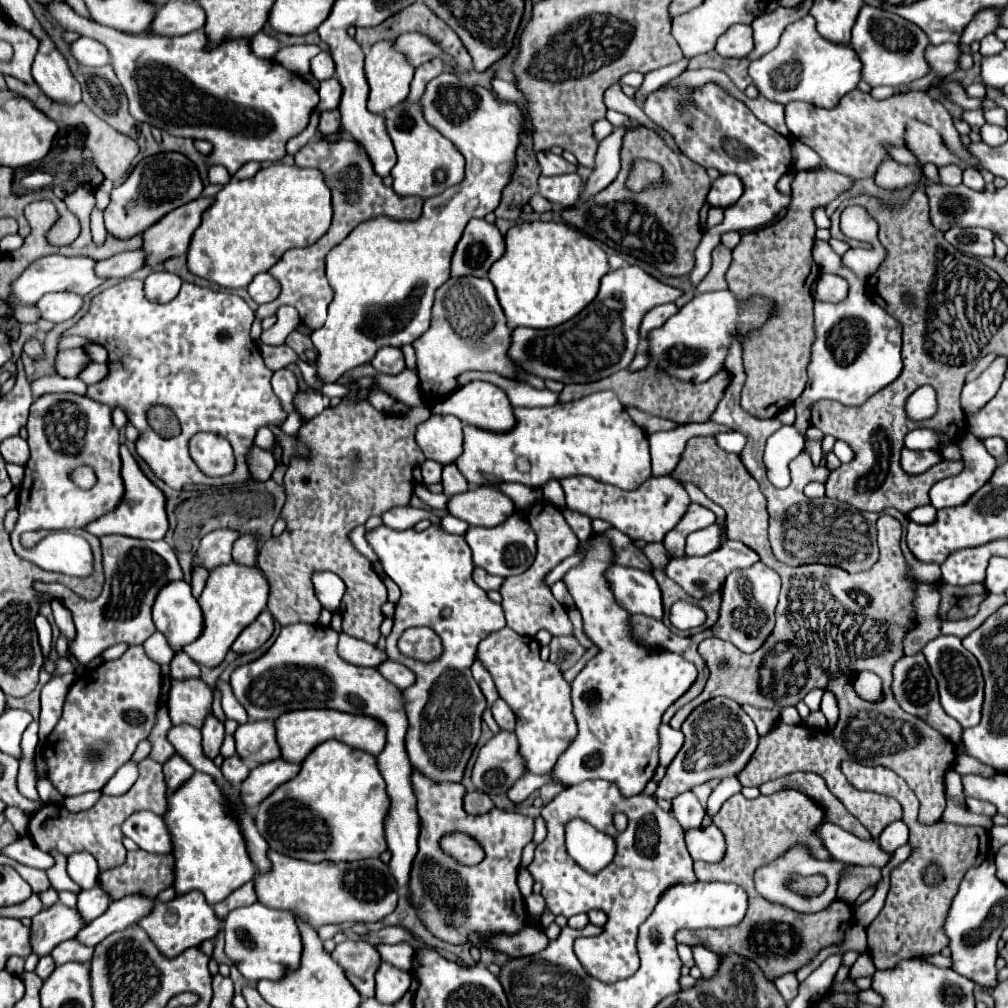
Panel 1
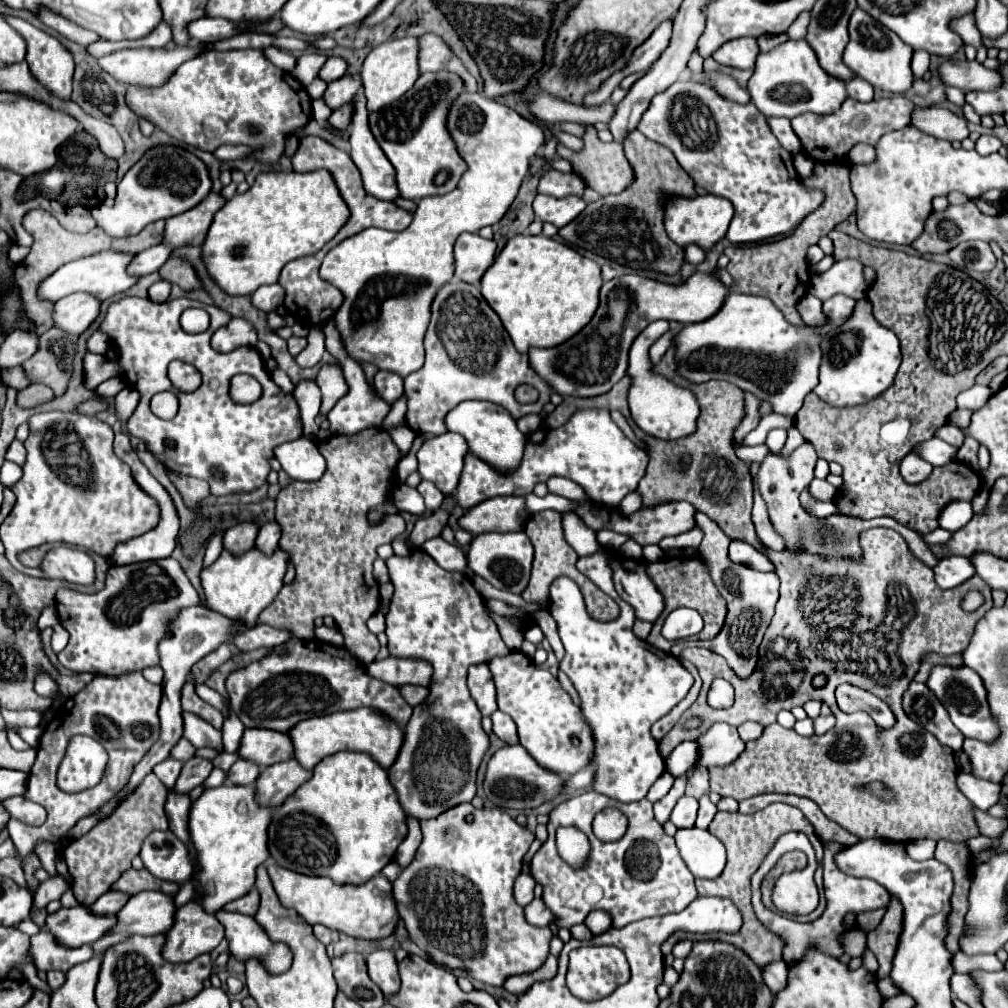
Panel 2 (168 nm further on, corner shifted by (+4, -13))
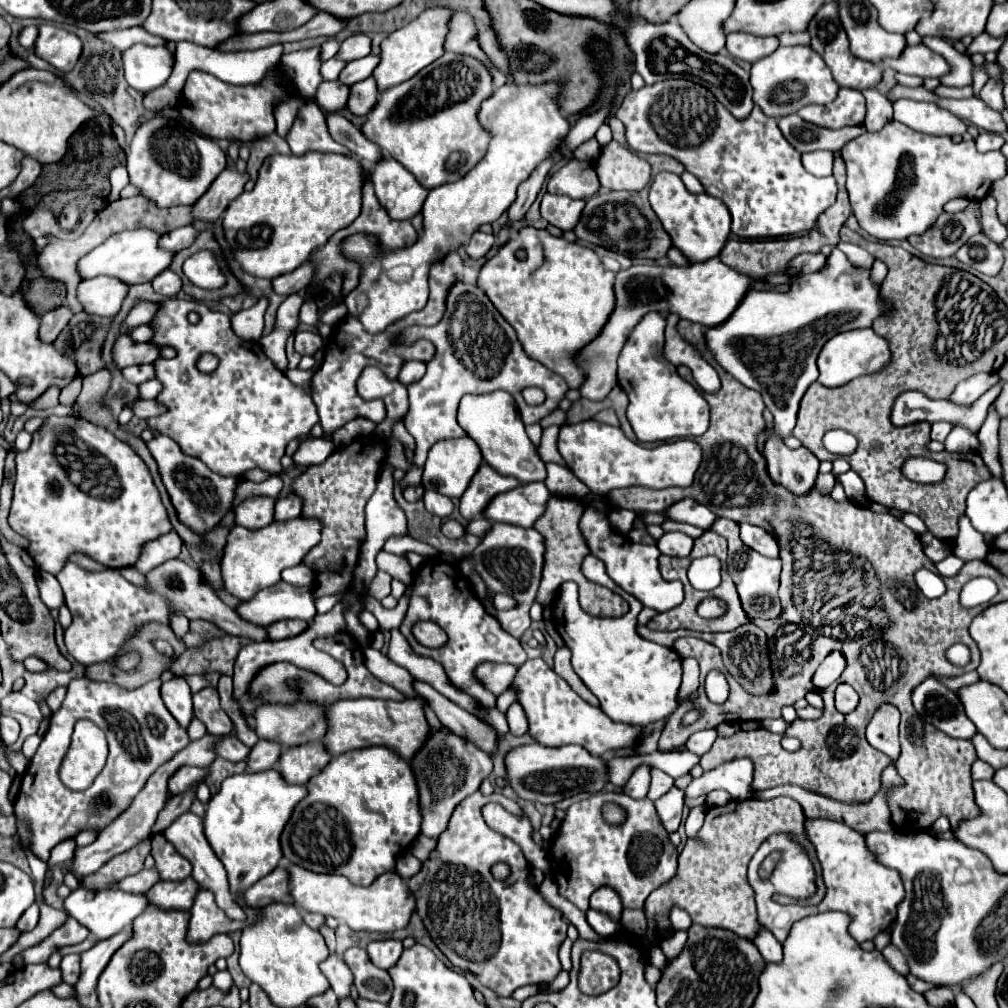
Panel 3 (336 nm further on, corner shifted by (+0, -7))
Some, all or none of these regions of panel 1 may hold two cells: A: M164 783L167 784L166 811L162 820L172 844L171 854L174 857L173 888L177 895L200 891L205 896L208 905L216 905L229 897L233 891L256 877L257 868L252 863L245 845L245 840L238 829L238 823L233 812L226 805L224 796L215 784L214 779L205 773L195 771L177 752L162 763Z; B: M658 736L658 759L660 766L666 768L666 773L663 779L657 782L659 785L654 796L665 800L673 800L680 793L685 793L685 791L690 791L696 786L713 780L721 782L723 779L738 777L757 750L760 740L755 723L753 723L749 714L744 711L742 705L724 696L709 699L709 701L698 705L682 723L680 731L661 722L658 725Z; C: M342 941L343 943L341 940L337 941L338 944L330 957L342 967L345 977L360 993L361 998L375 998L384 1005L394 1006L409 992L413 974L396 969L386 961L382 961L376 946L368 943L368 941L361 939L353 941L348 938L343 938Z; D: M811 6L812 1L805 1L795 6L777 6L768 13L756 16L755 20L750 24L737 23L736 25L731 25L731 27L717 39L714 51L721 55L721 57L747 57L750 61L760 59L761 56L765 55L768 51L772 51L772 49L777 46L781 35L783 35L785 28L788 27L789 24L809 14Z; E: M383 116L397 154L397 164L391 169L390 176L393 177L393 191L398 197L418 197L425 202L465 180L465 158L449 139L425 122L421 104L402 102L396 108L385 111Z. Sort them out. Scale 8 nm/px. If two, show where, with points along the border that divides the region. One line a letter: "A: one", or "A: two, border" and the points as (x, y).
A: two, border (194, 770), (176, 788), (168, 791)
B: two, border (680, 731), (682, 736), (681, 745), (666, 768)
C: two, border (382, 961), (374, 976), (374, 997)
D: two, border (750, 23), (753, 46), (747, 56)
E: one

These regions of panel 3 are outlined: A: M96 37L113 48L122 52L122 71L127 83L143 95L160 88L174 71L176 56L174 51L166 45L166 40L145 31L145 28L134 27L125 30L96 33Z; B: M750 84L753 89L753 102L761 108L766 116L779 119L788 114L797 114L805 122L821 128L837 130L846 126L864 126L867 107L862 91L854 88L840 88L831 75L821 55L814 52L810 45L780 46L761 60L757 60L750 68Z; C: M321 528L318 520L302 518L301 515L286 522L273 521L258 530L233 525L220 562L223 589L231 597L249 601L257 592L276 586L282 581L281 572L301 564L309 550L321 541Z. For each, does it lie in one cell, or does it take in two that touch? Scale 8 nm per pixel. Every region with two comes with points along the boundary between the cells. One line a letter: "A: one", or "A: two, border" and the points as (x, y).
A: two, border (165, 45), (135, 43), (122, 53)
B: two, border (840, 88), (836, 97), (829, 103), (823, 105), (804, 105), (796, 113)
C: one

